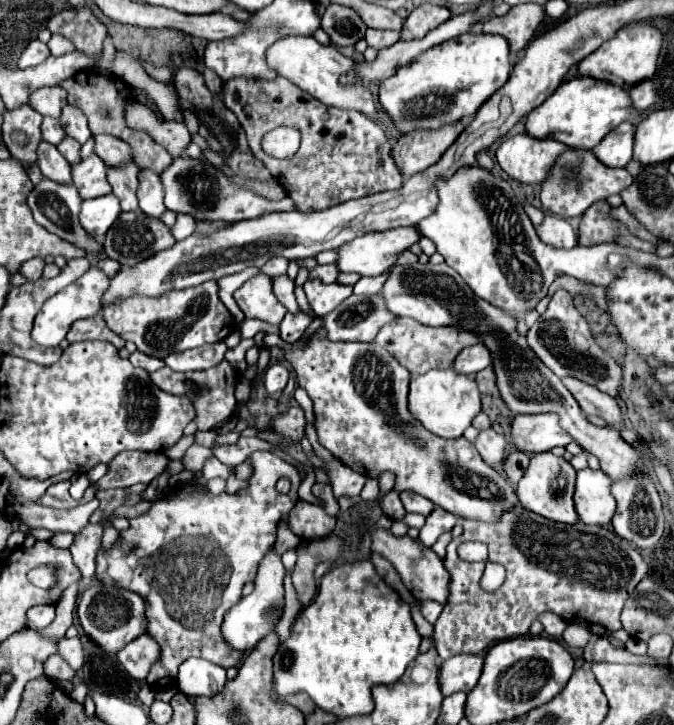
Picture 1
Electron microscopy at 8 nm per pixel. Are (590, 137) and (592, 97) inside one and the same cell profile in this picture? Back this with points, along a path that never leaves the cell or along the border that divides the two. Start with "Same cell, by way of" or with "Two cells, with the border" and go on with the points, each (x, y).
Same cell, by way of (601, 118)

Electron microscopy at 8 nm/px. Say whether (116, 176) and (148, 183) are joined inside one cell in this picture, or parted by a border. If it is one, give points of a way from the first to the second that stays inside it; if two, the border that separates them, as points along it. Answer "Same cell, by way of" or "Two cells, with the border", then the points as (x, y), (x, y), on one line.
Two cells, with the border (140, 169), (138, 173), (139, 185), (138, 190), (136, 191), (136, 195), (139, 206), (141, 208)

